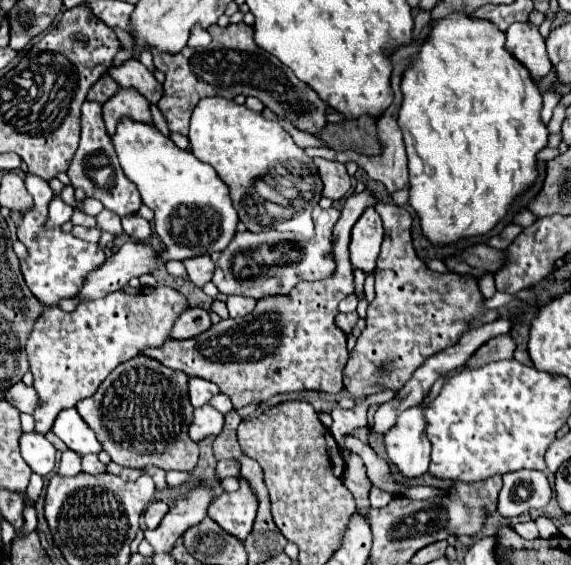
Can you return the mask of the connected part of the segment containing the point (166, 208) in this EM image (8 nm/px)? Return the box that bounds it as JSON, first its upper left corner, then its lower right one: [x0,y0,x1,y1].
[112,118,238,260]

